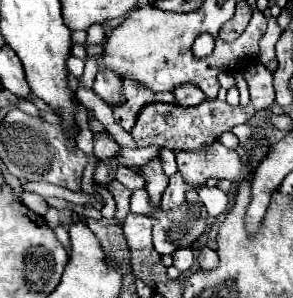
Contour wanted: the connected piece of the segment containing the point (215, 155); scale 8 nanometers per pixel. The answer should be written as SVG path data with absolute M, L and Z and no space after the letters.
M218 140L200 150L176 152L178 170L192 188L200 188L208 178L228 178L238 182L244 178L244 164L236 150L222 146Z

